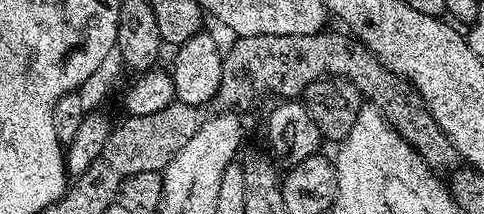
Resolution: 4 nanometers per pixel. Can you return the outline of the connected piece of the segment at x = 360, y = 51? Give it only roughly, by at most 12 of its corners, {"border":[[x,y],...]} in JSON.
{"border":[[351,33],[237,37],[218,102],[345,78],[433,172],[458,155],[424,98]]}

